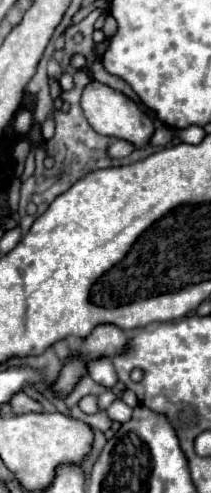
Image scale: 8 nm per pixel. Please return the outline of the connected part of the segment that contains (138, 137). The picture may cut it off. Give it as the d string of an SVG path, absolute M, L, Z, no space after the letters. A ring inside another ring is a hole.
M91 81L81 95L81 107L83 113L89 121L89 125L99 133L99 135L109 135L109 137L117 137L117 139L125 139L129 143L133 143L135 147L143 147L149 143L155 125L153 121L129 99L125 97L121 91L111 89L99 81Z

